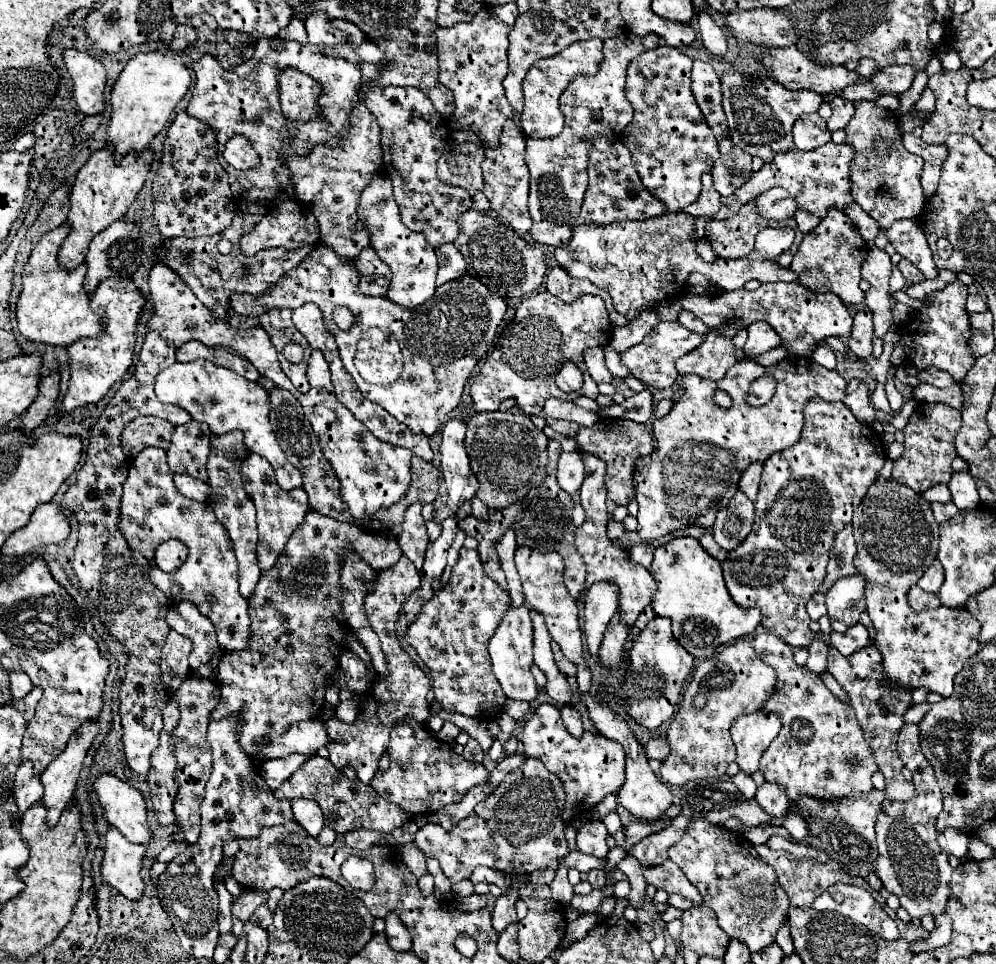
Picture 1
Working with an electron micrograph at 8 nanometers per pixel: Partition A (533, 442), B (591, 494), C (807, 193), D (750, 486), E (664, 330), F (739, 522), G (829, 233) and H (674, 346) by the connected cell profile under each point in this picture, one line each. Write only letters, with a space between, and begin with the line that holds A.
A
B
C
D
E H
F
G

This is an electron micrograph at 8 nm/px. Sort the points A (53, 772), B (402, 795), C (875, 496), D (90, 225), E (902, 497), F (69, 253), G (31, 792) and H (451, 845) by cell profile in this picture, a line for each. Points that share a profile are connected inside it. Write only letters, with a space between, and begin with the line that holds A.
A
B
C E
D F
G
H

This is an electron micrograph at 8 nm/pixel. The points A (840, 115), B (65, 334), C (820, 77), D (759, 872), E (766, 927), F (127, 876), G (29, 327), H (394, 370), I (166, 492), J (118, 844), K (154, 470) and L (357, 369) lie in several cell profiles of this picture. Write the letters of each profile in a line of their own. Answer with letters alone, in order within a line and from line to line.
A
B G
C
D E
F J
H L
I K

